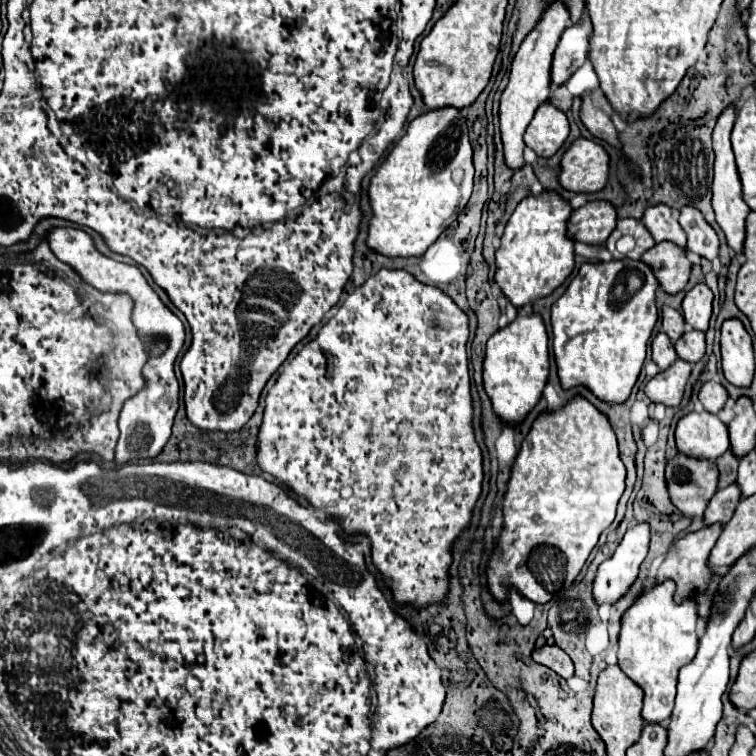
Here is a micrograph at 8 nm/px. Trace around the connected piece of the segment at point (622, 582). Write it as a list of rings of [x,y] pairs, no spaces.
[[[631,526],[615,554],[605,560],[593,580],[593,600],[597,604],[615,604],[621,600],[639,576],[639,566],[647,556],[649,548],[649,526]]]

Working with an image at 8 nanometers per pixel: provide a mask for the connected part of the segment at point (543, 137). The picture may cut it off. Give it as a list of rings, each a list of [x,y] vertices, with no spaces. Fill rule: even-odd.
[[[545,102],[537,108],[535,118],[529,122],[525,132],[525,144],[541,158],[553,156],[569,134],[567,116],[553,104]]]

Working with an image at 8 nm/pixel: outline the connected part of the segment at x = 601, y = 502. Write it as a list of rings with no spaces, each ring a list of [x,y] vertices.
[[[575,398],[561,410],[541,414],[521,444],[503,496],[503,526],[487,562],[487,586],[491,596],[497,602],[505,602],[511,588],[515,588],[523,598],[535,604],[547,604],[561,588],[571,586],[591,550],[597,546],[601,532],[611,526],[623,490],[625,466],[619,458],[617,438],[609,420],[593,404]]]

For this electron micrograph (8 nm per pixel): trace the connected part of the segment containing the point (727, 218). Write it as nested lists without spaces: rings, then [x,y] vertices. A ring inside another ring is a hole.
[[[727,108],[723,110],[723,114],[717,120],[717,126],[713,130],[713,150],[715,150],[715,180],[713,180],[713,210],[715,210],[715,220],[721,226],[721,230],[725,232],[727,244],[731,246],[731,250],[741,256],[743,254],[743,242],[745,242],[745,218],[751,212],[749,206],[743,202],[741,198],[741,180],[737,174],[737,166],[735,166],[735,158],[733,158],[733,150],[731,150],[731,128],[735,122],[735,110]]]

